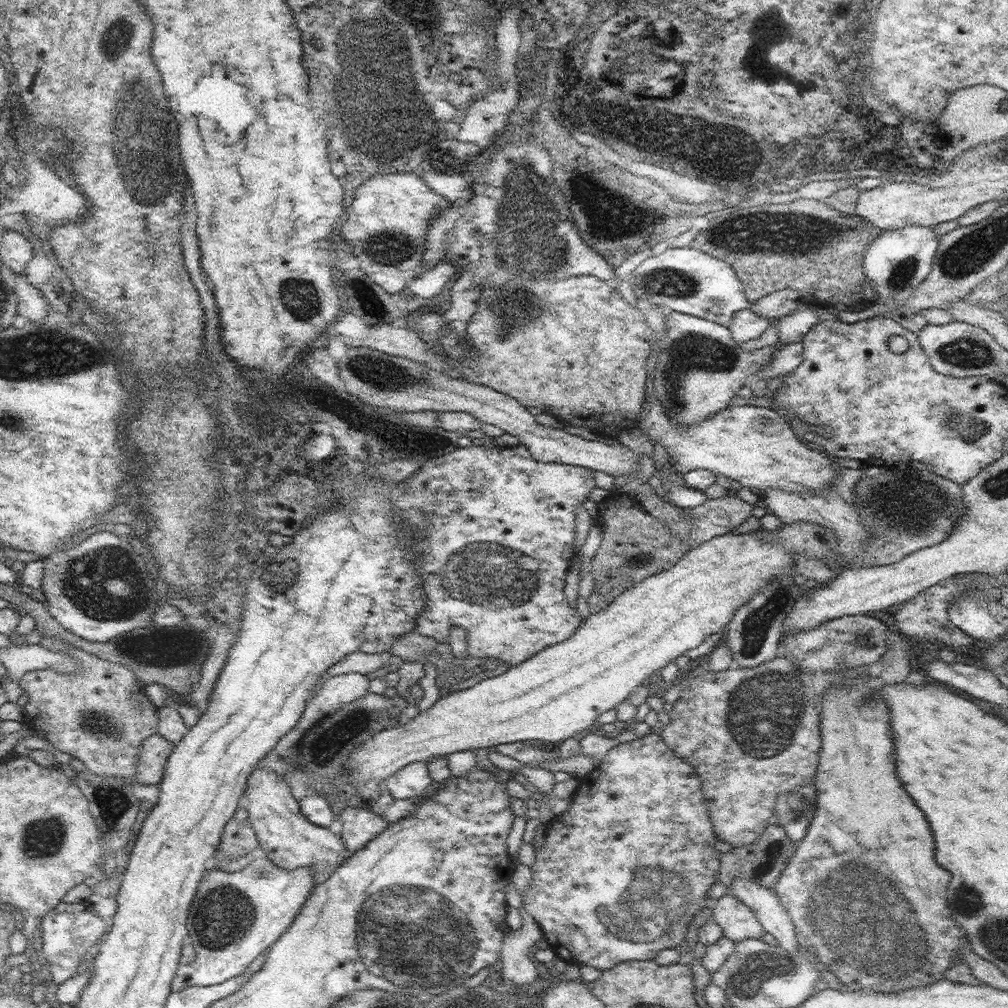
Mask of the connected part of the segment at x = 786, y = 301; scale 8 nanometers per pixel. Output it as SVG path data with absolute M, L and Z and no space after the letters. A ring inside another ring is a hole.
M780 289L750 304L751 309L769 319L782 318L802 305L800 293L794 289Z

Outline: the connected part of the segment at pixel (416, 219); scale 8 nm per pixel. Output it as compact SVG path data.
M412 172L374 176L361 184L354 196L338 233L344 232L344 244L352 248L350 251L360 261L360 268L376 284L388 292L399 293L408 281L425 272L423 254L429 228L450 203Z

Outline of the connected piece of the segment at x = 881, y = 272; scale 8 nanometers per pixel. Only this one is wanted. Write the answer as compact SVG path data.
M905 224L899 229L882 231L866 249L863 269L864 274L878 291L878 301L896 300L903 305L932 270L935 252L940 246L940 235L932 227L921 224Z

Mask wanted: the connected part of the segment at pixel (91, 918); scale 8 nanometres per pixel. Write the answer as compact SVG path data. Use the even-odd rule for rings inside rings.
M88 900L78 903L61 901L43 916L39 949L42 952L42 963L48 968L54 982L63 984L77 974L79 964L91 956L93 946L104 936L106 926L106 922Z

